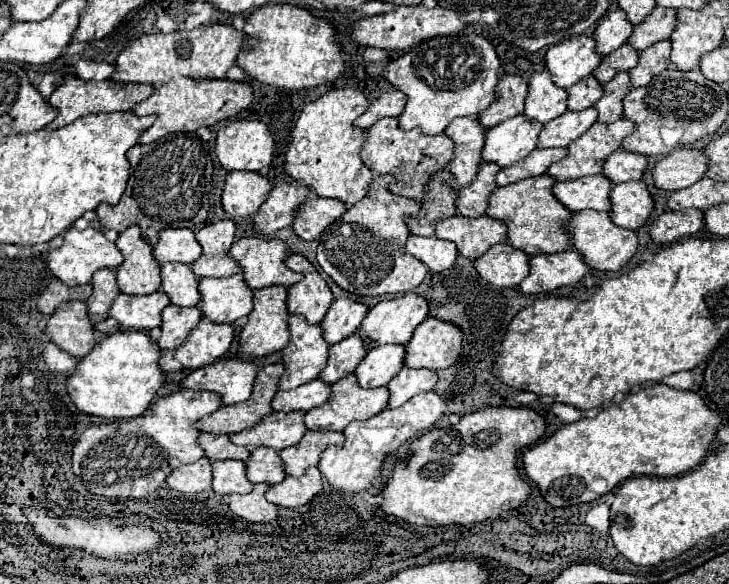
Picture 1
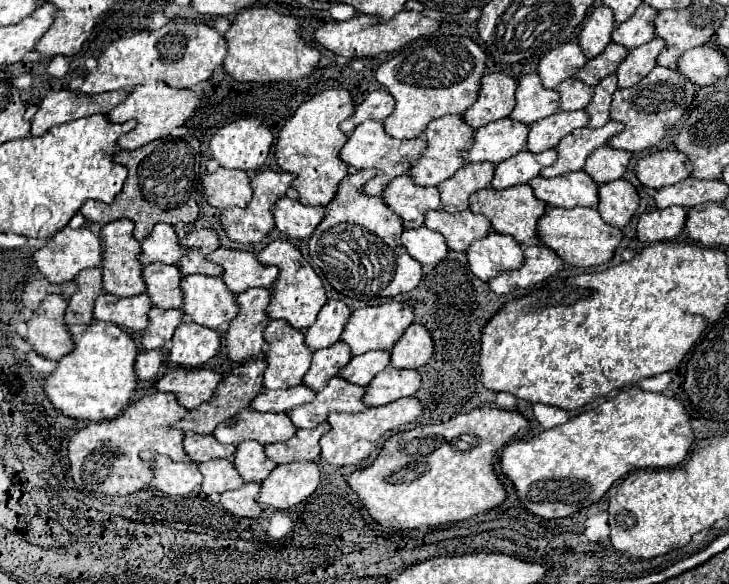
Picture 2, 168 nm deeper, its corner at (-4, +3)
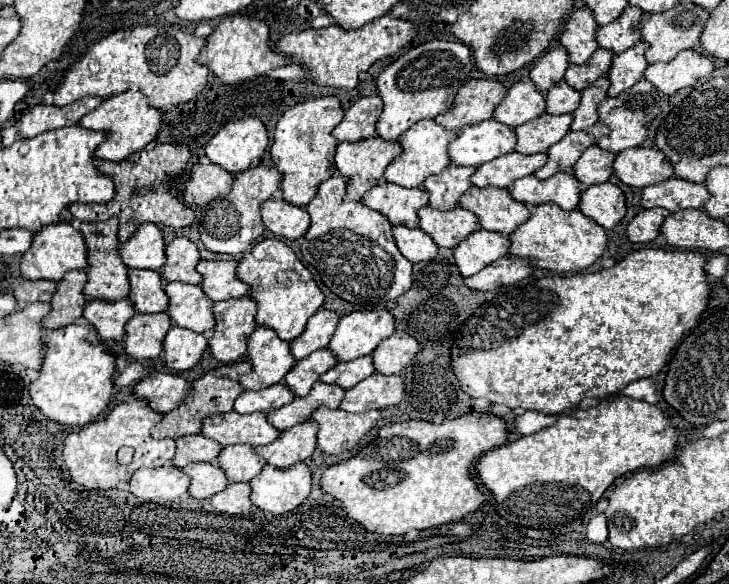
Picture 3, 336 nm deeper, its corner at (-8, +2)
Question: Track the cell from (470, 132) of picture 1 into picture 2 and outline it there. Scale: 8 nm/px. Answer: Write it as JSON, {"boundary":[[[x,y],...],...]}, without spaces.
{"boundary":[[[443,116],[433,120],[427,128],[425,128],[425,138],[427,138],[427,150],[423,152],[423,156],[411,166],[409,174],[413,176],[413,180],[419,186],[439,186],[443,180],[451,178],[461,166],[467,164],[465,160],[465,152],[469,152],[469,148],[473,146],[473,136],[475,130],[465,124],[465,120],[461,116]]]}

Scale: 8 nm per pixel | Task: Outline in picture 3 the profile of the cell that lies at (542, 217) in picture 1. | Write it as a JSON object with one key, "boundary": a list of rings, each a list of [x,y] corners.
{"boundary":[[[471,187],[461,195],[459,205],[477,215],[479,227],[503,233],[505,237],[509,237],[521,221],[529,219],[527,205],[511,199],[507,189],[499,187]]]}

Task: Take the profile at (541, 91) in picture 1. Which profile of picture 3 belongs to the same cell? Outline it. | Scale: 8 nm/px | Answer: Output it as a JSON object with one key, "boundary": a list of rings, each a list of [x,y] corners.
{"boundary":[[[523,79],[511,85],[501,105],[497,105],[497,111],[493,111],[493,119],[507,127],[517,127],[543,113],[545,97],[535,89],[533,81]]]}

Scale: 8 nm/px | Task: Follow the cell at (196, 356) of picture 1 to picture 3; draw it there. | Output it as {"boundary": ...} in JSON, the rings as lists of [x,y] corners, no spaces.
{"boundary":[[[173,325],[163,339],[163,361],[173,371],[191,369],[207,349],[207,339],[201,333]]]}

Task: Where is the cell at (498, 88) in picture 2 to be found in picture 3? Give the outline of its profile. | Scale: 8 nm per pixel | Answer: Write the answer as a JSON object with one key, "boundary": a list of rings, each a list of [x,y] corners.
{"boundary":[[[469,79],[457,91],[451,109],[437,115],[435,121],[449,131],[459,131],[465,125],[481,123],[493,117],[493,109],[503,101],[505,87],[495,79]]]}

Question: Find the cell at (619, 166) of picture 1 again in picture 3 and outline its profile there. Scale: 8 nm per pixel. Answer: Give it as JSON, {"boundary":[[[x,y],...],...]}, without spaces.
{"boundary":[[[597,145],[585,149],[585,153],[577,159],[573,165],[573,175],[583,187],[605,183],[611,177],[611,165],[613,165],[615,155],[611,151],[605,151]]]}

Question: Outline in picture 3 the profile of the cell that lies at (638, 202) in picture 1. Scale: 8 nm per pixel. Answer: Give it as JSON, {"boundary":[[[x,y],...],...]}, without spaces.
{"boundary":[[[599,183],[583,189],[577,209],[603,229],[613,229],[627,211],[621,189],[611,183]]]}

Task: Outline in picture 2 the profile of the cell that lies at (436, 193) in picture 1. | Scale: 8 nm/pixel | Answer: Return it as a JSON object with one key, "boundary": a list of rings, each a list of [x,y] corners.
{"boundary":[[[403,174],[389,184],[383,192],[383,200],[403,218],[405,228],[421,228],[425,224],[425,212],[441,206],[439,190],[435,186],[417,186],[409,174]]]}

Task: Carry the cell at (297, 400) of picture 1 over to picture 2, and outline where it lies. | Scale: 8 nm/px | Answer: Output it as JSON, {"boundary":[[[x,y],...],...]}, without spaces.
{"boundary":[[[299,384],[295,388],[287,390],[263,390],[251,404],[257,412],[289,412],[289,408],[309,404],[313,400],[311,388],[305,388],[305,384]]]}

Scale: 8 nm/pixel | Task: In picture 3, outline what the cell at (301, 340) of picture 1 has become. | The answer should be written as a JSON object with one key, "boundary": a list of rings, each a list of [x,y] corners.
{"boundary":[[[257,327],[251,333],[245,357],[253,365],[253,371],[241,375],[239,383],[249,391],[259,391],[273,383],[281,383],[295,363],[289,343],[281,341],[269,327]]]}

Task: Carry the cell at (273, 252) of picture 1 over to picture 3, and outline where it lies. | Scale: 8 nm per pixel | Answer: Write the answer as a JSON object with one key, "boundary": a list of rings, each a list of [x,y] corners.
{"boundary":[[[199,261],[197,271],[203,275],[201,289],[213,301],[225,301],[243,297],[249,293],[249,285],[237,279],[235,261]]]}

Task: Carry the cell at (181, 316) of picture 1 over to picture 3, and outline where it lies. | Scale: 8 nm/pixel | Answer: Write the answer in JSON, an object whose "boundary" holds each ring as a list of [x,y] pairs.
{"boundary":[[[167,313],[135,315],[127,321],[127,333],[123,339],[125,353],[133,359],[153,359],[163,351],[165,333],[171,327]]]}

